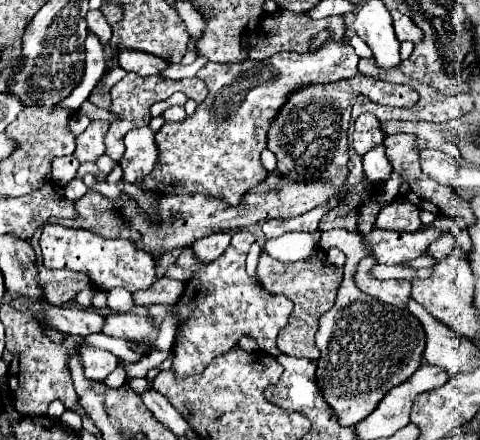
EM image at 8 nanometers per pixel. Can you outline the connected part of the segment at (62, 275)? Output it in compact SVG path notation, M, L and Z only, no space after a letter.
M30 240L32 248L38 254L38 276L40 276L40 284L42 290L46 292L46 298L50 304L54 306L62 306L68 300L72 300L84 286L92 286L92 280L86 278L80 272L72 272L72 270L48 270L42 268L42 254L40 254L40 246L38 240Z

